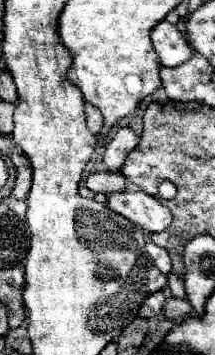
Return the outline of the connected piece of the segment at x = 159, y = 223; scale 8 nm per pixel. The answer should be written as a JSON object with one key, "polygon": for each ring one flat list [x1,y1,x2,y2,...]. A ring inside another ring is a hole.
{"polygon":[[141,191,113,193,109,195,107,207,149,233,161,233,171,223,171,211,157,197,145,195]]}

